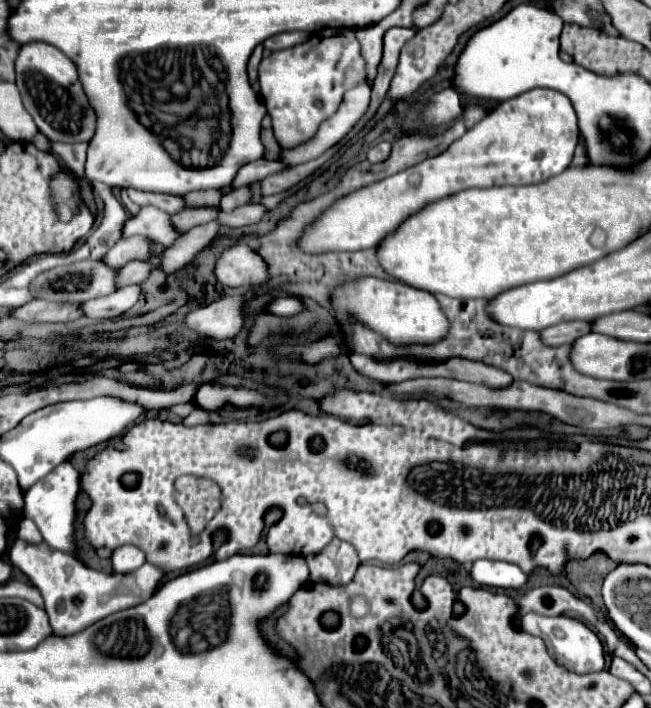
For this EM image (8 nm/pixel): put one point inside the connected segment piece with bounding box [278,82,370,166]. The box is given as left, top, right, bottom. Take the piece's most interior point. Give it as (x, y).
(355, 102)

